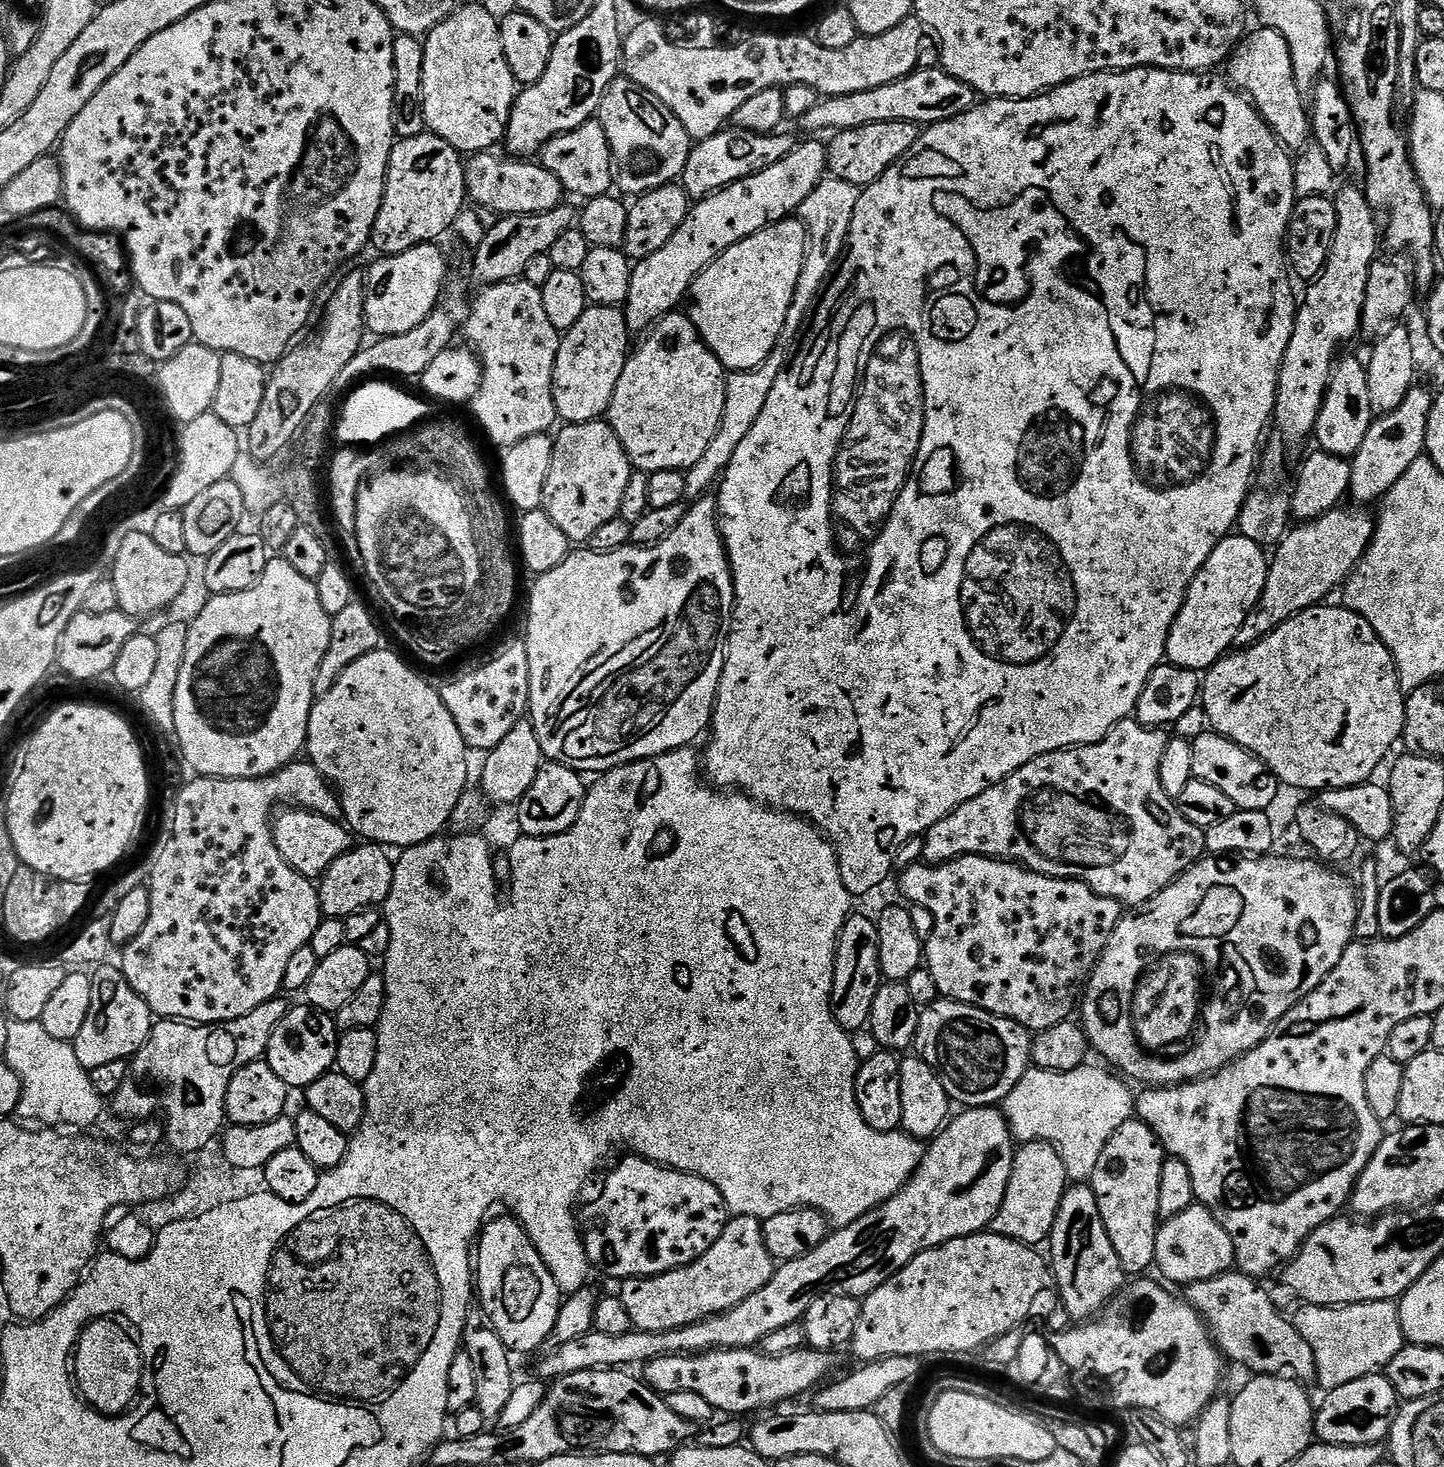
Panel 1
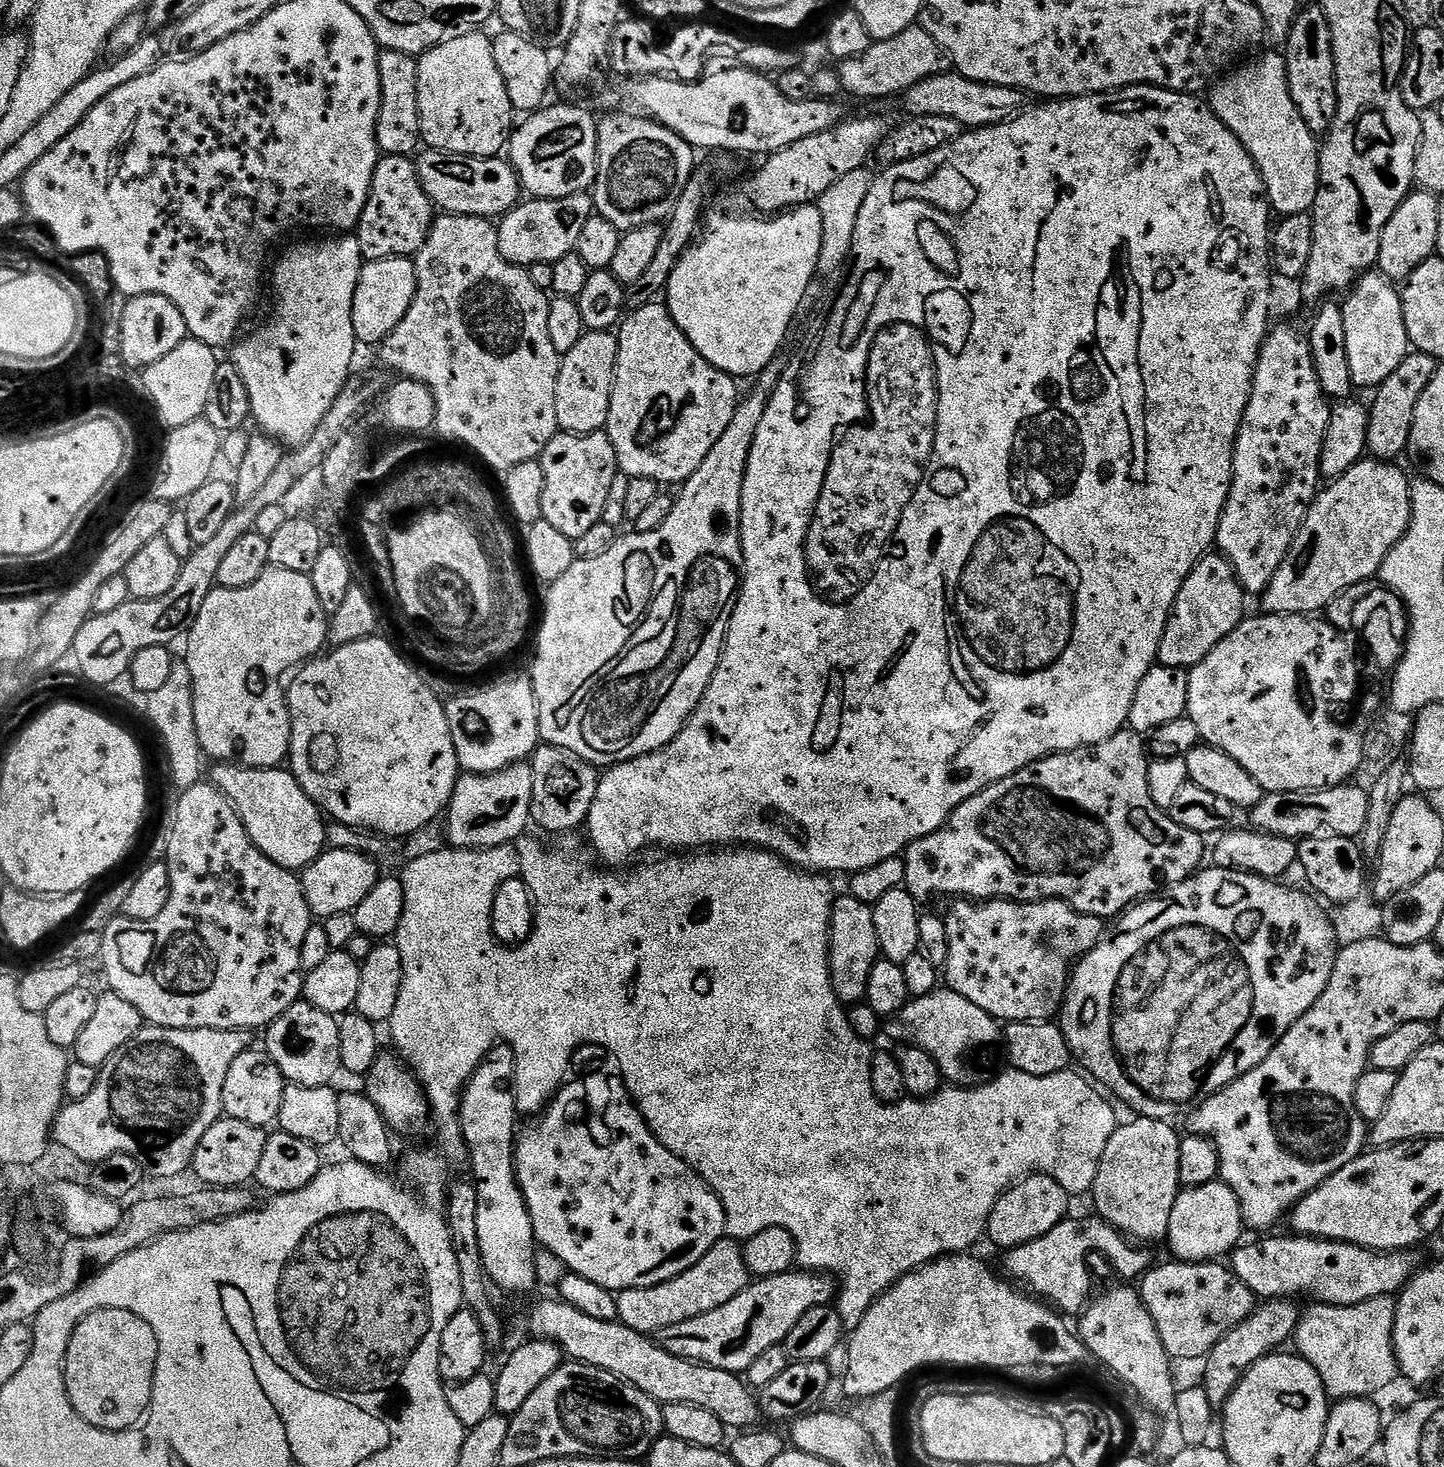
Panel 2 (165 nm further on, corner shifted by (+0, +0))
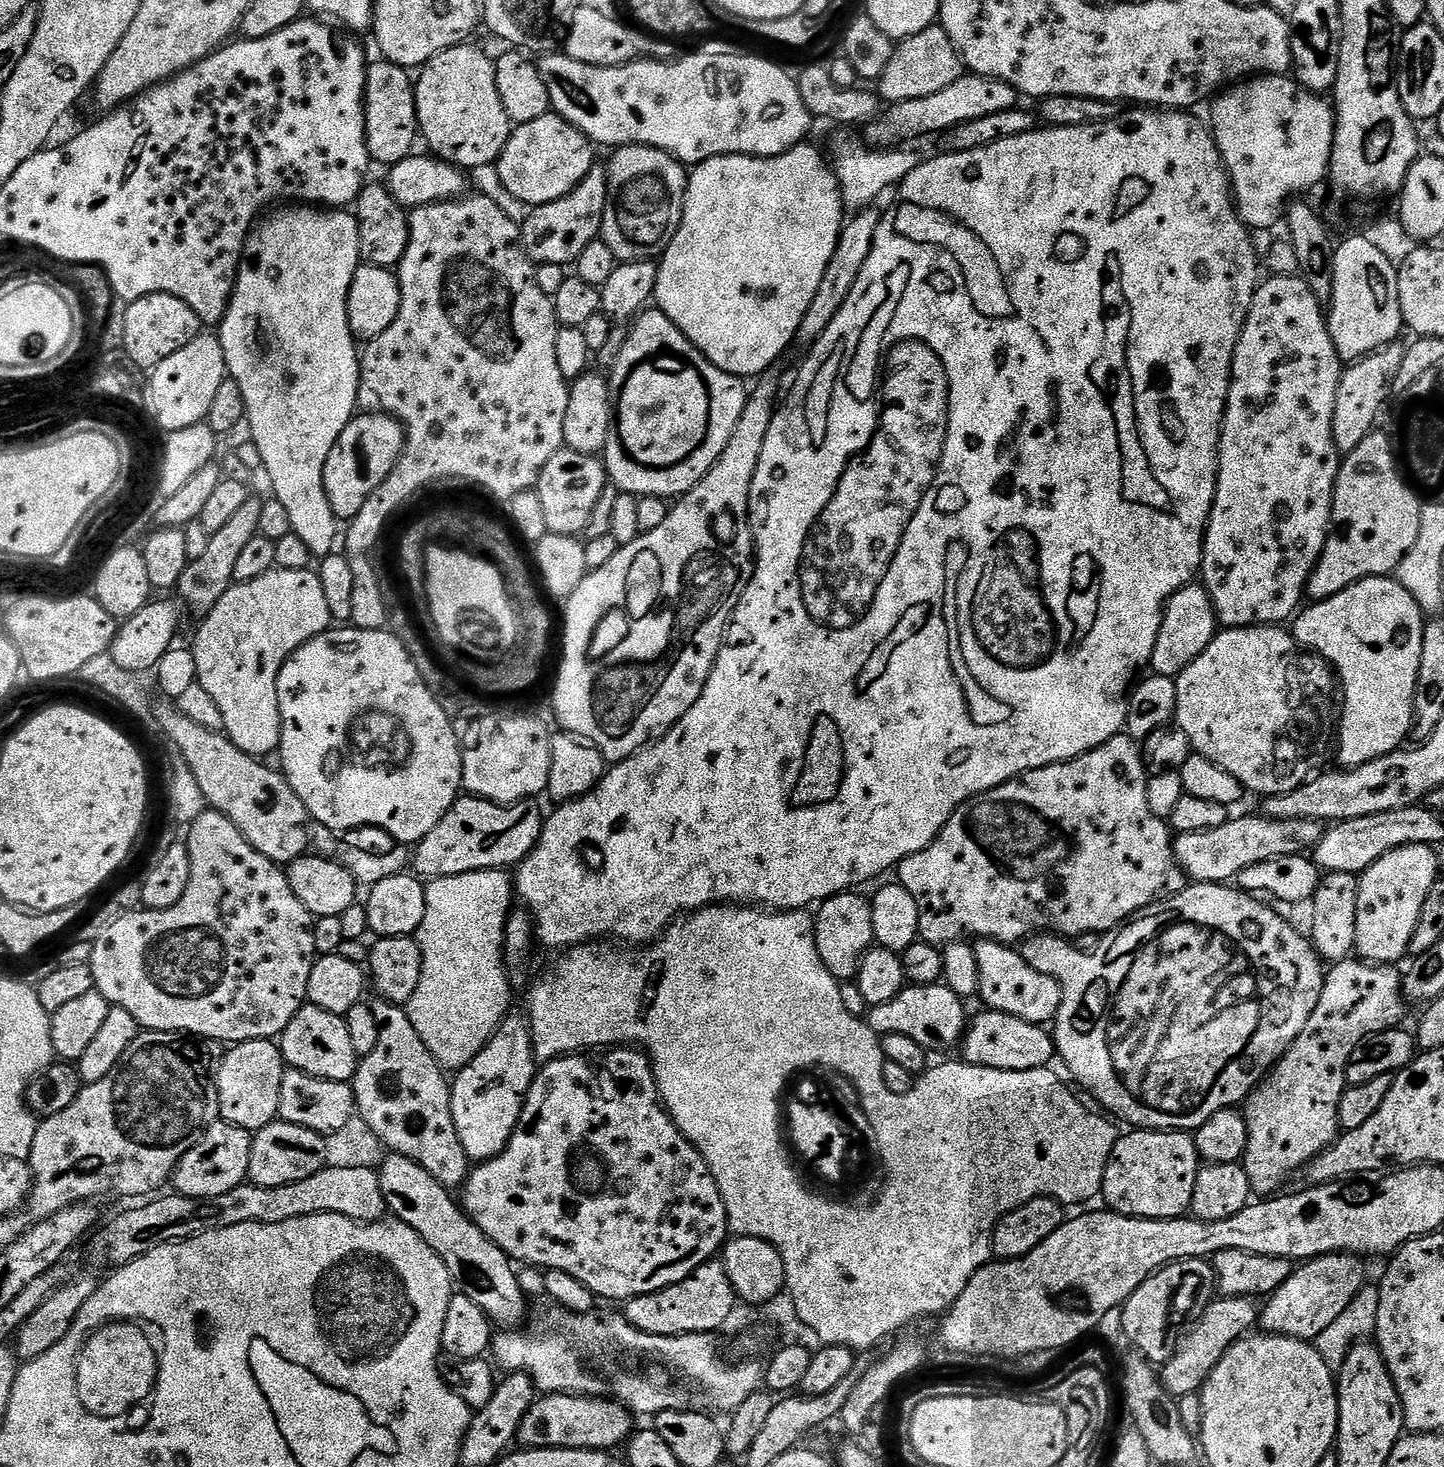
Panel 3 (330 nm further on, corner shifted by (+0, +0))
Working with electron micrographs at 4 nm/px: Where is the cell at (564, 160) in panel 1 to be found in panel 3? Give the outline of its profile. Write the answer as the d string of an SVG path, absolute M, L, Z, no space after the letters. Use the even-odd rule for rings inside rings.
M549 114L534 118L534 122L517 124L506 142L494 171L500 175L500 184L516 200L527 206L549 204L563 198L586 178L594 165L594 145L573 124L561 116Z

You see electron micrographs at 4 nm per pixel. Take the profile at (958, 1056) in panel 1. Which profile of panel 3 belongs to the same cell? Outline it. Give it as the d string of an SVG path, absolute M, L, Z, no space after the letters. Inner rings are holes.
M942 982L931 984L930 986L918 986L917 984L906 986L890 1002L882 1002L869 1007L866 1019L870 1030L874 1030L877 1036L889 1036L890 1034L906 1034L906 1038L914 1038L918 1046L922 1046L929 1053L944 1052L947 1048L952 1048L961 1043L966 1031L966 1016L964 1020L965 1001L958 997L946 987Z

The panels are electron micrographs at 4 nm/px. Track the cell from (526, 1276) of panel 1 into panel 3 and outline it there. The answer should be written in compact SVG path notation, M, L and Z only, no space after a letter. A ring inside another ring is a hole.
M509 1014L501 1020L494 1034L484 1043L484 1049L466 1067L455 1073L456 1080L454 1076L450 1084L450 1110L454 1118L454 1130L458 1130L458 1142L462 1142L462 1150L466 1150L469 1161L492 1160L504 1152L508 1139L518 1126L524 1100L528 1097L532 1079L536 1077L537 1071L538 1061L532 1053L532 1029L523 1015Z

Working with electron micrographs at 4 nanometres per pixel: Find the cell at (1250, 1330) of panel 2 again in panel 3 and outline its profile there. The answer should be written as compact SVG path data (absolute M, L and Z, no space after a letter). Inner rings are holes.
M1332 1253L1318 1256L1295 1267L1289 1276L1263 1303L1259 1327L1267 1335L1294 1337L1296 1340L1315 1341L1364 1286L1361 1261L1351 1253Z

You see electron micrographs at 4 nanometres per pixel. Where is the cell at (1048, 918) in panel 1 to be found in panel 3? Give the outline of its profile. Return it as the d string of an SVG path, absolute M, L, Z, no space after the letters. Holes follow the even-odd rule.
M977 939L976 973L978 974L979 999L984 999L985 1009L1010 1014L1014 1018L1022 1018L1031 1024L1048 1026L1053 1023L1062 1002L1060 984L1046 974L1038 974L1034 966L1030 966L1020 957L1015 947L1000 944L997 940Z

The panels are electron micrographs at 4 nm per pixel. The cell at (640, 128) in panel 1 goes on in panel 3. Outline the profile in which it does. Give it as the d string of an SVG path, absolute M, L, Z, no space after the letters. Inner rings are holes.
M628 144L617 148L606 161L608 197L599 235L617 261L650 260L668 249L680 225L689 173L669 152Z

